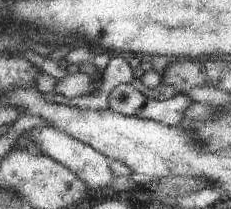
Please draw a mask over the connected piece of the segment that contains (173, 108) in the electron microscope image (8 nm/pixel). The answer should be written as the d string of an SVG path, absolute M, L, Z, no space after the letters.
M175 94L174 97L162 101L146 101L138 110L137 116L141 119L158 121L162 125L177 125L184 122L182 113L191 99L185 94Z

